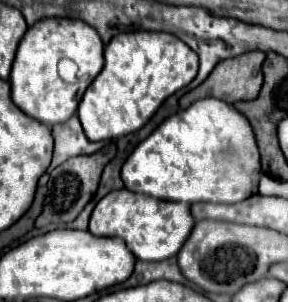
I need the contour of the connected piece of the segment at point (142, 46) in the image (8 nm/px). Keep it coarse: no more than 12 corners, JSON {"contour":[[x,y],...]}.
{"contour":[[124,32],[78,106],[92,142],[140,130],[198,74],[168,32]]}

